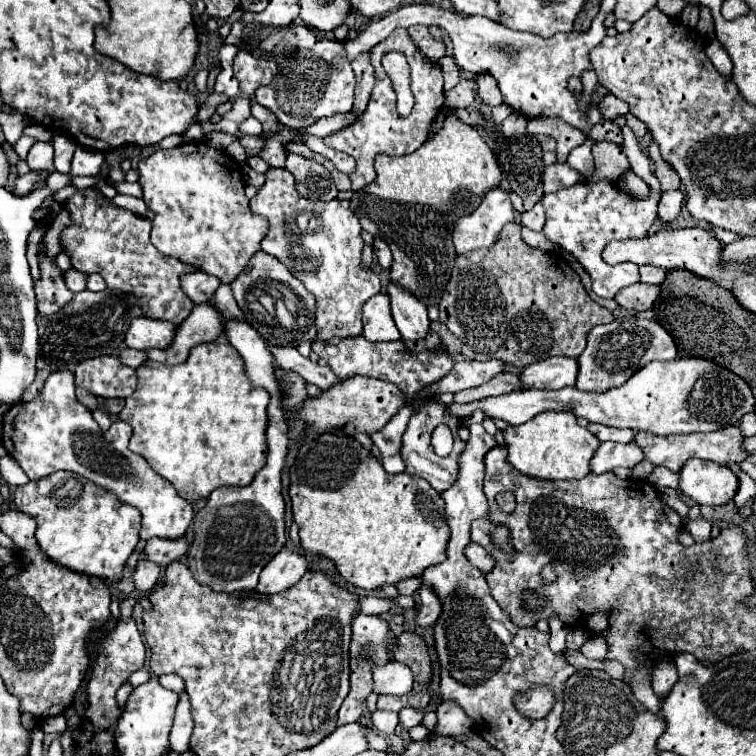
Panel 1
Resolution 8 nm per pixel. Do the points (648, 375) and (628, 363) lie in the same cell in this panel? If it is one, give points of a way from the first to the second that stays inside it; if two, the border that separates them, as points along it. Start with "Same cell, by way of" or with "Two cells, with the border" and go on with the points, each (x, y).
Two cells, with the border (575, 386), (585, 392), (606, 392), (607, 390), (622, 386), (637, 370), (640, 370), (653, 360), (667, 361), (678, 357)

